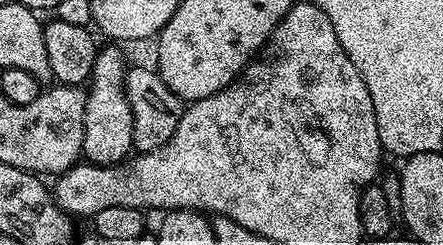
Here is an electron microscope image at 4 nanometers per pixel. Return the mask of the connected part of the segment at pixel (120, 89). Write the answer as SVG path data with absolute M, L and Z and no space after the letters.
M106 43L103 49L101 46L95 52L94 66L88 78L82 151L85 160L92 165L121 166L131 156L134 149L132 107L128 103L124 88L128 60L126 61L125 55L118 49L121 48L114 43Z

